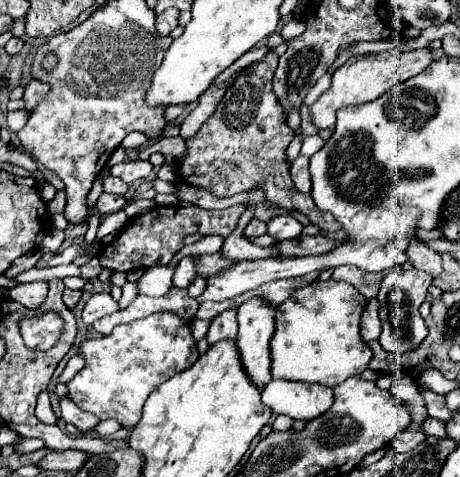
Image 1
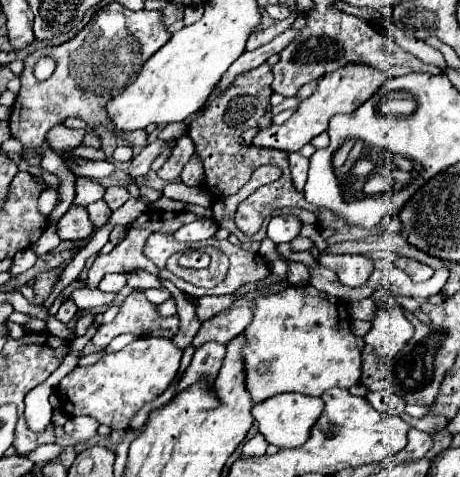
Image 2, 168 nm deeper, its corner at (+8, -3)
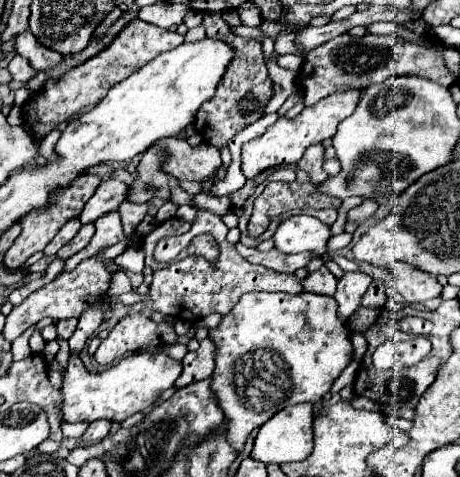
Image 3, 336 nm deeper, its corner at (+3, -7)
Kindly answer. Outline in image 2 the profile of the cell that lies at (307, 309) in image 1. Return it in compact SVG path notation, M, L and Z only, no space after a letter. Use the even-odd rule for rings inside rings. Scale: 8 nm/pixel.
M312 285L286 287L278 293L268 293L254 299L252 321L244 329L246 343L242 347L242 363L246 373L246 387L252 397L252 405L258 405L278 393L302 393L320 397L332 387L352 387L360 379L360 353L364 341L350 331L348 303L320 293Z

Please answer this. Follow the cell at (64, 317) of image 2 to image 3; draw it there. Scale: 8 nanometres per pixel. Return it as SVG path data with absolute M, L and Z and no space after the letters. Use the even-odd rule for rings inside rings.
M61 319L57 321L57 337L69 339L77 327L77 319Z

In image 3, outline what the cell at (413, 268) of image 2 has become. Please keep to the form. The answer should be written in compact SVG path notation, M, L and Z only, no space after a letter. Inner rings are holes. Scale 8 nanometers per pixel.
M399 263L395 277L397 277L397 291L403 295L407 305L425 303L427 299L439 297L443 289L433 275L417 271L417 267L409 267L407 263Z

